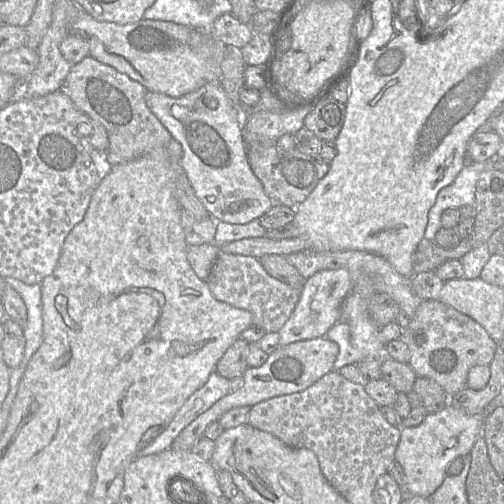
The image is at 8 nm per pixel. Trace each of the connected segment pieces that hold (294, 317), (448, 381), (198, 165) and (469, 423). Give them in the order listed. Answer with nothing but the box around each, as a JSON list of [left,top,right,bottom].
[[279,269,353,346],[401,300,498,397],[145,80,274,224],[395,405,486,498]]

